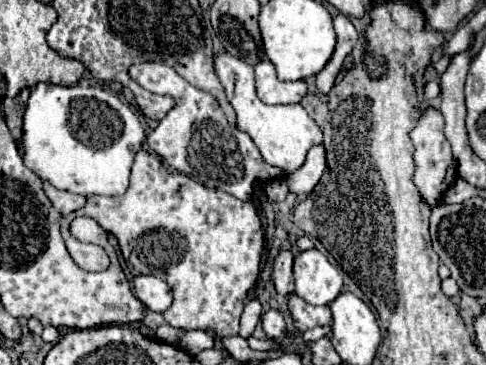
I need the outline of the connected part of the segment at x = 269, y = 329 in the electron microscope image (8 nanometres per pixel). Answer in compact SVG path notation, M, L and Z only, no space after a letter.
M268 309L262 317L262 329L268 339L282 339L286 335L286 323L278 309Z

